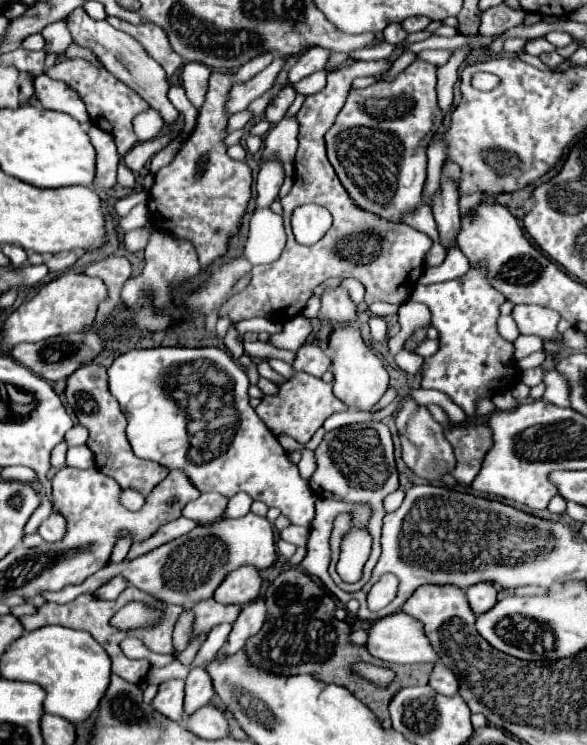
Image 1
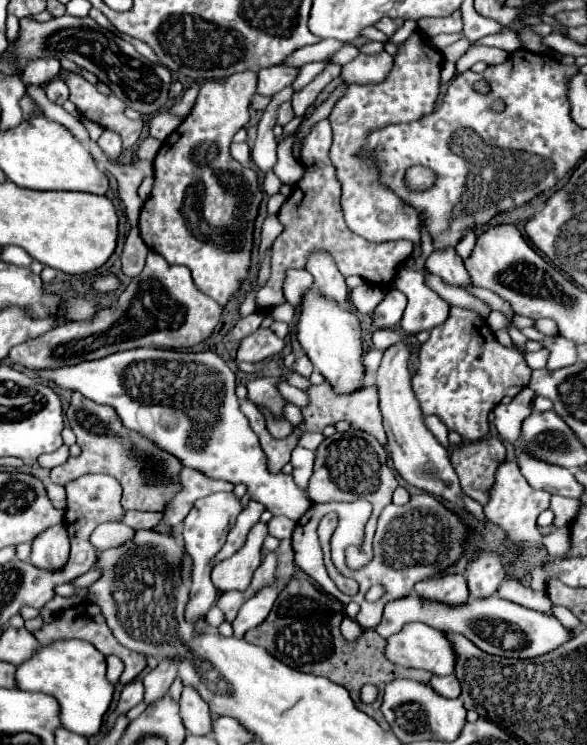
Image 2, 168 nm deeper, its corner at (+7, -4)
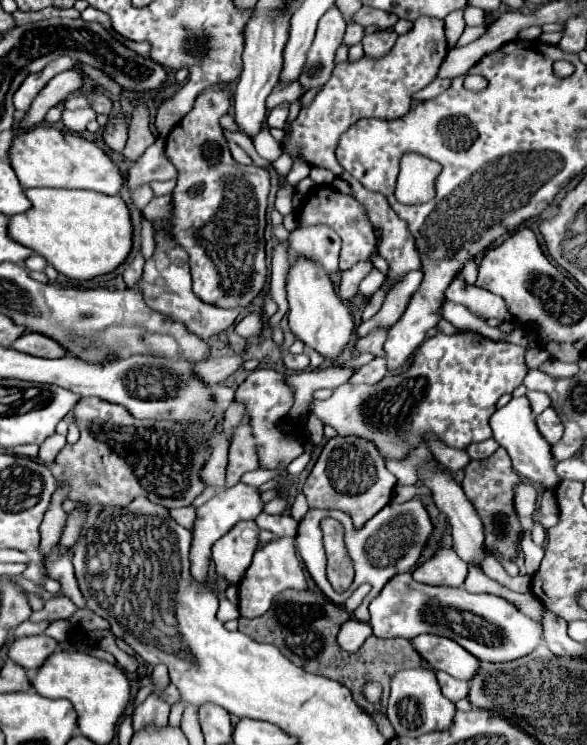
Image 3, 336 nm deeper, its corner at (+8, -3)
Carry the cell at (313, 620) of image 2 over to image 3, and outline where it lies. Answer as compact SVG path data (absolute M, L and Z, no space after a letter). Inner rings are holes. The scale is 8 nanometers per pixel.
M284 590L274 598L272 608L264 616L254 618L254 620L240 618L238 622L240 622L240 630L244 634L248 634L250 638L254 638L258 642L270 642L270 644L278 646L280 652L288 660L292 660L306 672L320 674L320 676L326 676L330 680L344 684L352 692L354 702L368 714L376 714L376 708L364 700L360 688L368 680L380 682L384 688L380 710L384 712L392 676L406 668L422 668L424 662L418 656L418 652L412 648L410 640L378 640L376 636L370 636L368 644L362 646L358 654L350 654L350 652L342 650L336 642L336 634L340 630L340 624L344 624L348 620L350 620L350 614L342 606L338 606L338 622L336 622L336 604L330 602L322 592Z

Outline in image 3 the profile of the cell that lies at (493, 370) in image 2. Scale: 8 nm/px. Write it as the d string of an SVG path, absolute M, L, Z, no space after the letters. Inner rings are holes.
M458 330L454 336L434 336L422 342L418 352L414 354L408 372L386 376L374 386L342 384L334 390L334 394L328 400L312 400L308 412L318 416L324 424L334 426L340 436L356 434L372 440L384 458L406 456L410 450L420 446L422 436L426 432L434 432L448 446L462 450L468 444L482 442L492 436L488 420L496 410L496 400L502 394L510 394L514 388L518 388L528 374L524 352L526 348L522 346L494 342L470 330Z

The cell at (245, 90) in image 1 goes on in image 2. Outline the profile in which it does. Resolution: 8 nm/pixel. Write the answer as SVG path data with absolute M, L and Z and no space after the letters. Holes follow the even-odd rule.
M325 39L325 41L319 41L319 43L315 43L315 45L297 49L297 51L295 51L289 59L285 59L283 63L285 63L285 65L291 65L291 67L303 67L305 63L311 63L311 61L327 61L327 59L331 59L343 45L345 45L343 41Z

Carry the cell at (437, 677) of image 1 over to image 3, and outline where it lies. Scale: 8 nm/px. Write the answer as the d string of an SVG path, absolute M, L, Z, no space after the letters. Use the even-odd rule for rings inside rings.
M436 672L436 678L438 678L438 684L442 688L442 692L452 700L452 702L458 702L462 698L468 696L468 682L462 682L462 680L456 680L452 676L446 676L444 672Z

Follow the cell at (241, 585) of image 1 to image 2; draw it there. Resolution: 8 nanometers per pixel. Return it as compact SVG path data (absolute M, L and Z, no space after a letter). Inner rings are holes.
M261 521L255 523L247 535L245 545L233 557L219 561L213 567L211 579L221 593L245 591L249 587L255 569L261 565L261 545L265 537L267 537L267 525Z

